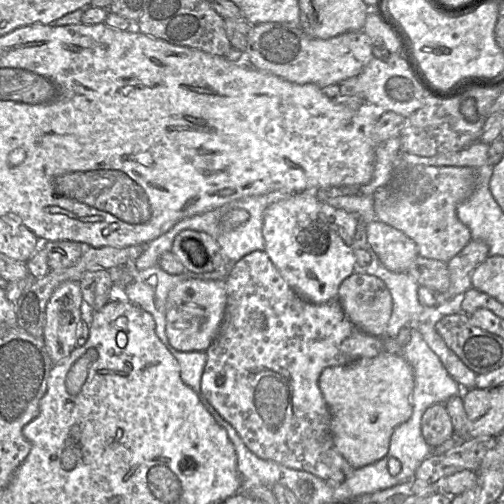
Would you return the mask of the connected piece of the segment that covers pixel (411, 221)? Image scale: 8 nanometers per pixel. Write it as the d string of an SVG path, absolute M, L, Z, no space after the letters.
M399 159L389 182L373 193L376 219L412 239L418 255L447 263L471 240L471 233L457 217L457 206L473 192L476 170L472 167L409 165Z

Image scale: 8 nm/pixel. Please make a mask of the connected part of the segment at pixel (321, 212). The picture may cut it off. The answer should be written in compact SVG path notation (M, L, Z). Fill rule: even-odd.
M316 190L294 193L288 197L269 205L263 216L262 234L265 241L265 253L271 262L278 269L287 284L302 298L316 304L322 304L337 300L337 294L341 283L354 273L356 257L354 254L354 240L357 228L360 226L360 219L357 215L343 209L335 208L325 202L320 201L315 195Z

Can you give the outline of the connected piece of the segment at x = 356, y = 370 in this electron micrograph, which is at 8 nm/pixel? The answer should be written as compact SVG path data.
M384 350L373 358L325 368L319 377L319 387L331 414L334 445L355 470L384 458L394 429L412 415L414 375L402 354Z

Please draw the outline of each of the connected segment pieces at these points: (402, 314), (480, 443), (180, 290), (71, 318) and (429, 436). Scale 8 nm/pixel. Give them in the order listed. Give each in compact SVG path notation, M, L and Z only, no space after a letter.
M366 249L371 255L371 262L365 274L380 278L392 296L392 314L385 335L395 338L399 331L414 322L417 324L425 311L418 299L419 284L407 272L393 272L379 260L373 249Z
M478 436L461 441L442 455L430 455L415 472L413 479L437 483L456 472L471 470L477 472L487 452L496 445L496 436Z
M187 279L172 288L166 299L166 334L178 351L206 351L217 335L226 307L226 279Z
M65 281L54 290L47 303L43 339L53 363L69 356L76 347L82 301L80 282Z
M434 404L424 412L421 418L421 431L432 449L454 436L451 418L443 404Z

